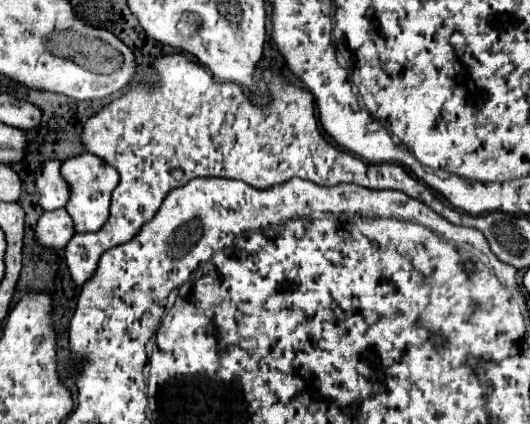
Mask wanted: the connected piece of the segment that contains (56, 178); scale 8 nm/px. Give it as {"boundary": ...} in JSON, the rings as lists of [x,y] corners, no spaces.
{"boundary":[[[46,160],[34,174],[38,206],[44,212],[64,208],[68,202],[68,184],[60,176],[60,160]]]}

